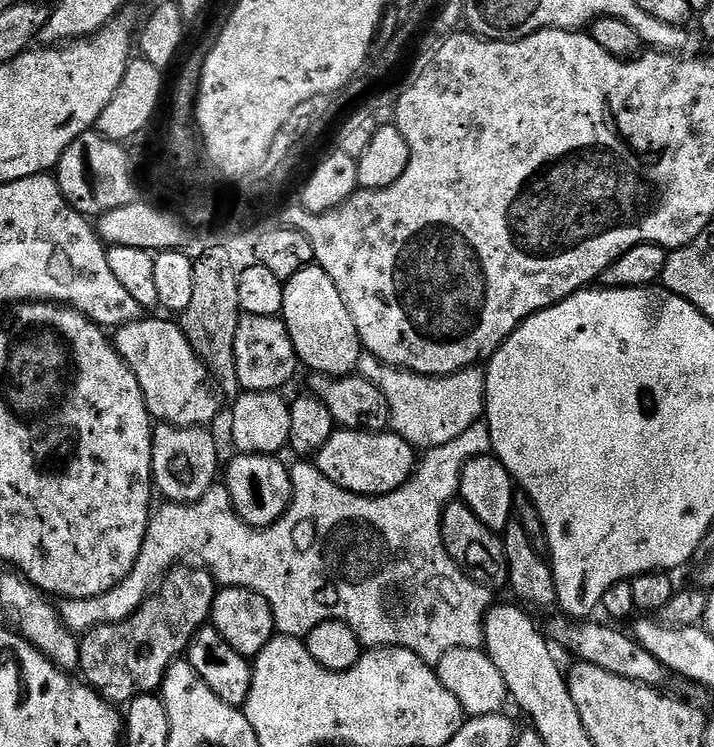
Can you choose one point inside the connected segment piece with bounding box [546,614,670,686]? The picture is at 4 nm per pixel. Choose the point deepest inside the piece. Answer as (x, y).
(598, 644)

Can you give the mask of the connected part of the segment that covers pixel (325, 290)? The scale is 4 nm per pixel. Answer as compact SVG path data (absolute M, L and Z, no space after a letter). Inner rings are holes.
M319 266L298 270L284 286L284 324L290 330L297 361L313 373L322 376L346 376L357 371L362 345L354 326L354 318L330 278L330 274Z

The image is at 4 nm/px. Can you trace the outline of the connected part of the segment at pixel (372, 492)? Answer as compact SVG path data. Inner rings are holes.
M340 428L333 432L332 437L320 447L320 451L314 456L316 467L323 476L330 478L330 482L334 482L340 488L345 488L347 492L356 493L357 496L369 497L382 496L401 487L415 471L417 461L417 449L413 448L410 442L397 436L395 432L391 430L361 432L359 428Z

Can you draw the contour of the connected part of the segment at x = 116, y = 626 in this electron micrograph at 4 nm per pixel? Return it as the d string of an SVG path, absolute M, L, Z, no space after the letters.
M203 566L184 567L173 567L130 618L83 633L79 671L105 700L124 706L136 696L155 693L163 685L168 667L187 653L192 639L209 623L217 582Z

